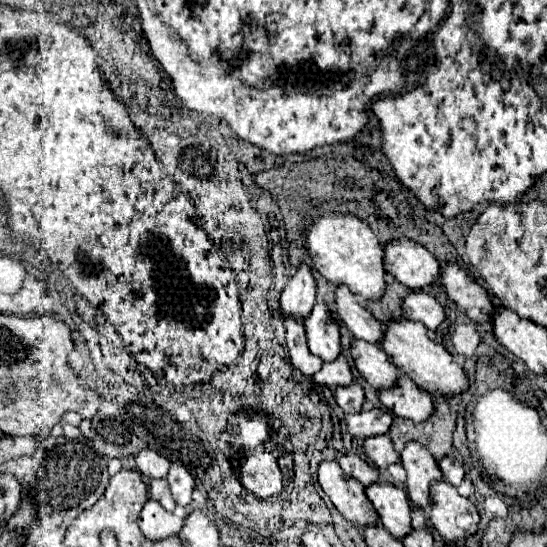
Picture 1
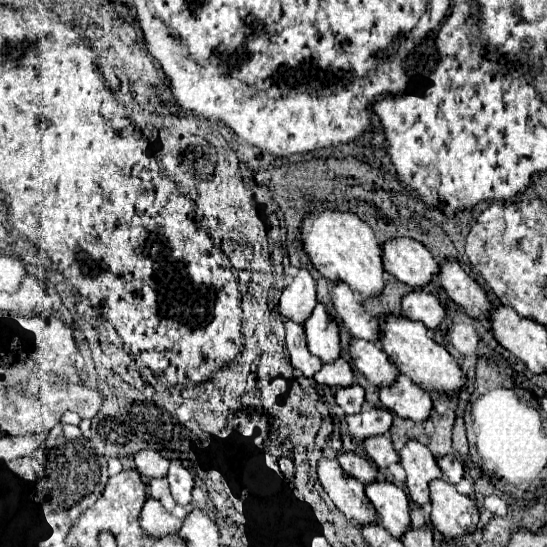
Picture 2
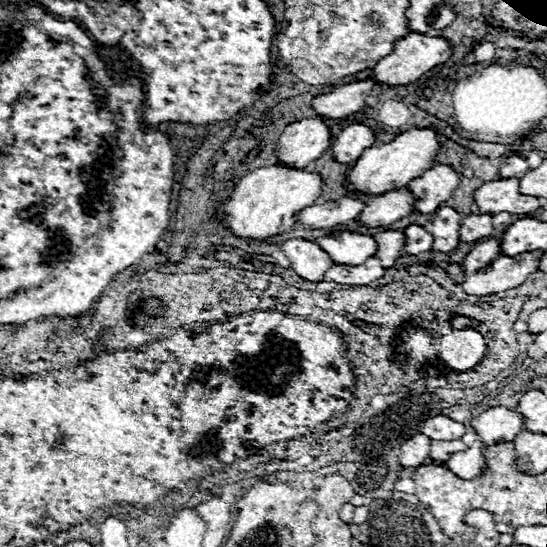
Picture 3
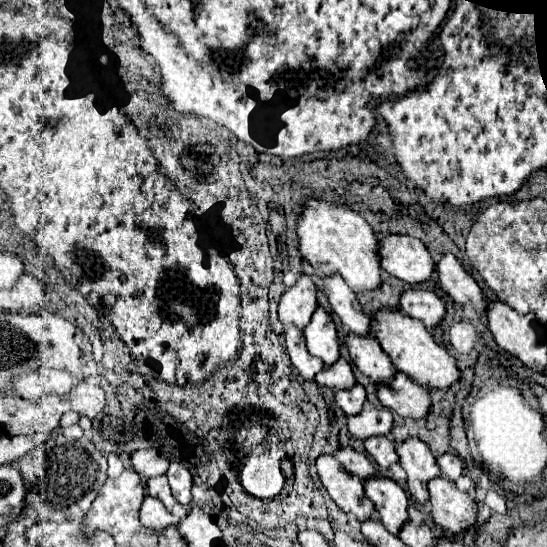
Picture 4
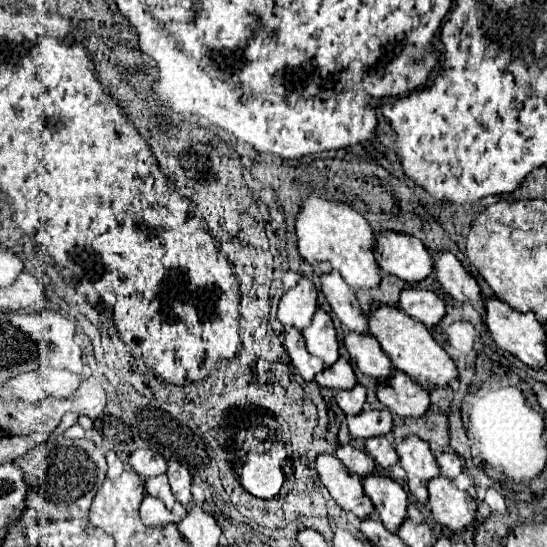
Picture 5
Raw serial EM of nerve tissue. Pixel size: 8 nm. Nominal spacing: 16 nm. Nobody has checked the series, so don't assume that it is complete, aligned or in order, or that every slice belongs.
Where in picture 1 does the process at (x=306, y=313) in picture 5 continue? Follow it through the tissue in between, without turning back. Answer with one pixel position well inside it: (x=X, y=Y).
(x=298, y=299)

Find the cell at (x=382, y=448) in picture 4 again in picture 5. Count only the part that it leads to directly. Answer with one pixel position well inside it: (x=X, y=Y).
(x=384, y=455)

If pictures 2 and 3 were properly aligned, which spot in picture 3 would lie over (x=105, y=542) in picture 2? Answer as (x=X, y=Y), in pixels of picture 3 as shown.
(x=475, y=518)

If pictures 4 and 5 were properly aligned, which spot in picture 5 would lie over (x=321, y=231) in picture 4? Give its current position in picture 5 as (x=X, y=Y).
(x=321, y=231)

